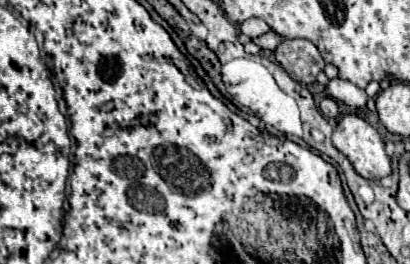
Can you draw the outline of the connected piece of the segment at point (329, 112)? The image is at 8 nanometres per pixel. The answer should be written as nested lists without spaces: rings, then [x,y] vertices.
[[[324,97],[324,99],[320,101],[320,111],[322,111],[322,115],[328,117],[328,119],[336,119],[336,117],[340,115],[338,105],[336,105],[336,101],[334,101],[332,97]]]

